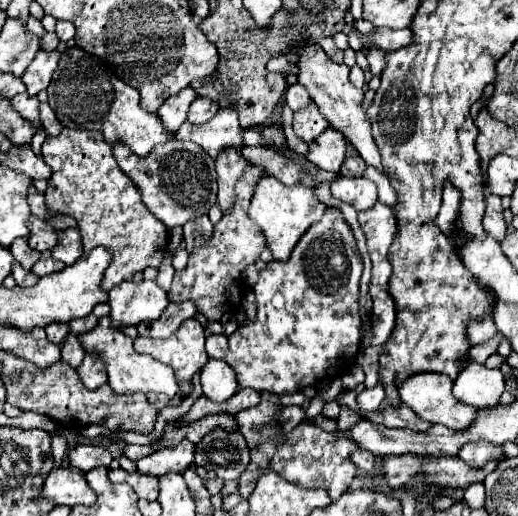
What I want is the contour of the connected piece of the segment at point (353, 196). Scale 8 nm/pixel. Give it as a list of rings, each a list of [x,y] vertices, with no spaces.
[[[339,176],[331,182],[331,194],[341,202],[351,204],[357,212],[369,210],[377,202],[377,186],[367,178]]]

